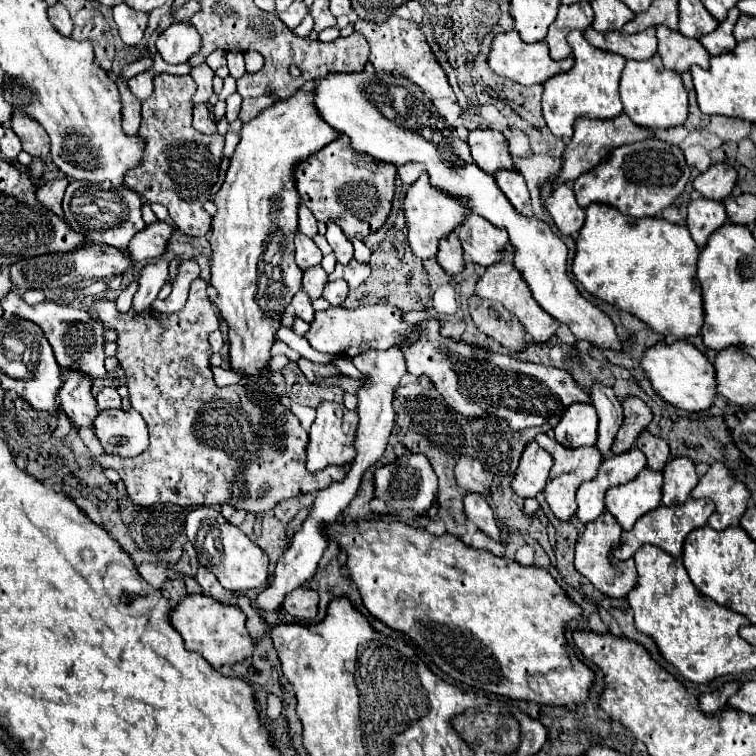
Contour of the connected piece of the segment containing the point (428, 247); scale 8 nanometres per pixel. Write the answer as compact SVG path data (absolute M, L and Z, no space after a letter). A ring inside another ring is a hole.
M423 173L407 191L405 197L405 217L407 217L407 225L409 225L409 247L413 251L415 257L419 259L429 259L437 253L439 247L439 239L447 237L451 231L455 231L467 217L469 209L467 209L467 201L465 199L457 199L437 187L431 185L429 175Z

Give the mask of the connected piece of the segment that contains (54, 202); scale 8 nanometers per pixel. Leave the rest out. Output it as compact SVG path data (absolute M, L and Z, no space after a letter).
M57 179L57 181L47 181L39 191L37 191L37 201L47 207L49 211L53 211L55 215L63 217L63 209L61 209L61 199L63 193L67 189L69 181L67 179Z

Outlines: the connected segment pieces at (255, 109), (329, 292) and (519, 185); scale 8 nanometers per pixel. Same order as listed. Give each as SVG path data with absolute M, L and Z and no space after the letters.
M267 95L253 97L253 99L243 99L243 103L241 103L241 113L239 113L241 123L251 121L253 117L257 117L263 109L267 109L267 107L271 107L271 105L273 105L273 99L269 99Z
M339 279L339 281L327 283L327 287L325 287L325 291L323 291L323 299L329 301L333 307L341 307L341 303L343 303L345 297L347 297L347 293L349 293L347 283L345 283L343 279Z
M499 171L495 175L495 181L497 181L499 189L503 191L503 195L509 199L509 203L515 207L515 211L519 215L533 217L529 191L527 191L527 185L525 185L525 179L523 179L521 173L517 173L517 171Z

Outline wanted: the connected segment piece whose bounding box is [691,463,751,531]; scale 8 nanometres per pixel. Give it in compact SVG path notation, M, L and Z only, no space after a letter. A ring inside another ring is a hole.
M713 463L709 471L699 479L697 487L691 491L691 497L707 497L715 503L715 511L709 517L709 525L721 531L739 525L739 519L749 505L751 493L745 483L741 483L727 471L725 465Z

